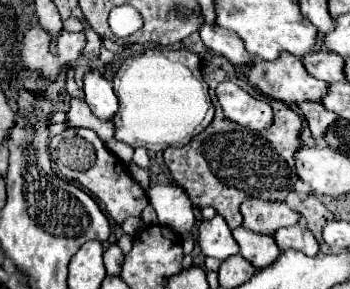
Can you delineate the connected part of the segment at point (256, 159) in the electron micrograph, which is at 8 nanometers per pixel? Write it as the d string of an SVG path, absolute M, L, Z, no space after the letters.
M214 55L212 59L204 61L202 65L204 81L210 85L210 97L216 107L214 121L206 131L202 131L198 137L194 137L188 145L176 149L170 147L164 151L164 163L170 169L172 179L186 189L190 201L196 207L214 207L228 223L230 229L242 225L240 217L240 203L250 195L270 199L270 201L284 201L288 191L292 191L294 183L298 181L298 175L294 171L294 153L300 147L300 127L302 119L296 111L292 111L286 103L268 99L272 111L274 111L274 123L270 129L264 131L250 131L230 119L224 117L224 111L216 99L216 85L222 81L236 81L244 91L250 91L252 97L260 99L260 93L252 89L250 83L246 83L234 69L230 61L226 61L222 55Z

